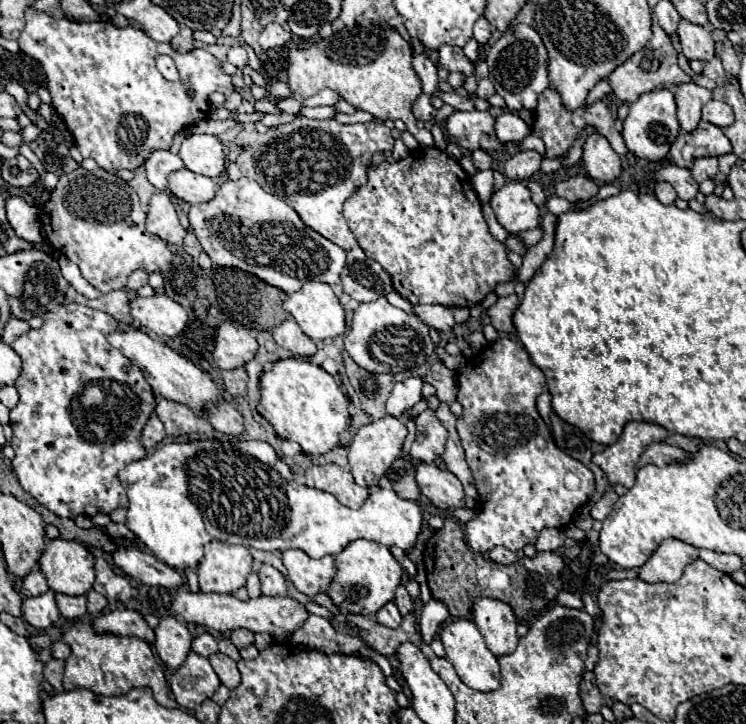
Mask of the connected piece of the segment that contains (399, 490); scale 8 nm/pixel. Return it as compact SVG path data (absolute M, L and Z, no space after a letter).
M396 459L392 463L392 467L380 477L378 487L384 489L392 489L396 491L396 495L400 495L402 499L412 499L412 501L420 501L420 489L414 481L414 463L404 461L404 459Z

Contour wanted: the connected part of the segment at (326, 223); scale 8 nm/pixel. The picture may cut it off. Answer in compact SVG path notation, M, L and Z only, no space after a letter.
M296 115L292 123L268 129L264 135L242 131L244 153L236 165L244 177L254 179L264 191L286 201L304 225L324 235L344 251L356 245L352 231L342 215L344 201L366 181L366 167L374 151L390 151L394 137L384 123L342 125L334 119L316 121Z

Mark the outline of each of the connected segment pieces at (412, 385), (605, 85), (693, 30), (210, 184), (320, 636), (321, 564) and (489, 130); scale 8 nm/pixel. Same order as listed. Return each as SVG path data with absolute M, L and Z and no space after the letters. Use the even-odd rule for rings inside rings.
M410 375L410 377L404 379L404 381L398 381L398 383L394 385L394 389L392 389L388 401L386 401L386 411L388 411L388 415L402 417L402 413L404 413L408 407L416 405L416 403L422 399L422 393L420 393L420 391L422 391L422 385L424 385L424 381L422 381L420 377L414 377L414 375Z
M608 79L598 81L596 87L590 91L590 95L588 95L588 103L586 103L586 105L594 103L594 101L598 101L598 99L602 99L602 97L606 97L608 93L612 93L612 85L610 85L610 81L608 81Z
M680 19L678 23L678 37L680 37L680 47L684 57L698 59L698 61L710 61L714 57L714 41L712 33L706 27L694 25L686 19Z
M180 169L180 171L174 171L172 175L168 175L168 187L178 199L192 205L192 203L204 203L204 201L212 199L218 185L210 177L192 173L188 169Z
M308 615L308 619L302 623L302 627L298 627L292 633L292 641L304 649L314 649L326 655L332 653L352 653L352 655L366 655L370 657L374 663L380 665L380 669L384 671L386 677L392 675L392 667L388 663L388 659L372 649L368 649L360 637L356 635L342 635L340 631L336 631L328 619L318 617L318 615Z
M300 549L284 551L282 563L294 587L308 597L314 597L316 593L324 593L336 573L334 557L326 555L322 559L312 559Z
M454 111L446 119L446 129L452 141L468 151L498 151L502 147L494 135L494 117L488 111Z

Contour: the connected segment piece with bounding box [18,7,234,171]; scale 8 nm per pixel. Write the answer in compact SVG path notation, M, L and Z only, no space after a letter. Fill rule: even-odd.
M26 7L26 27L18 37L20 49L36 59L46 77L46 89L50 91L52 105L62 117L66 127L72 131L74 143L84 157L92 157L102 169L136 169L144 163L152 149L168 149L172 137L184 127L208 117L208 97L214 91L230 95L234 91L230 75L222 71L222 63L204 49L194 49L190 53L178 53L168 43L152 41L144 31L126 27L118 29L110 21L70 21L66 17L58 19L34 7ZM156 55L170 55L180 73L180 81L166 81L156 65Z

